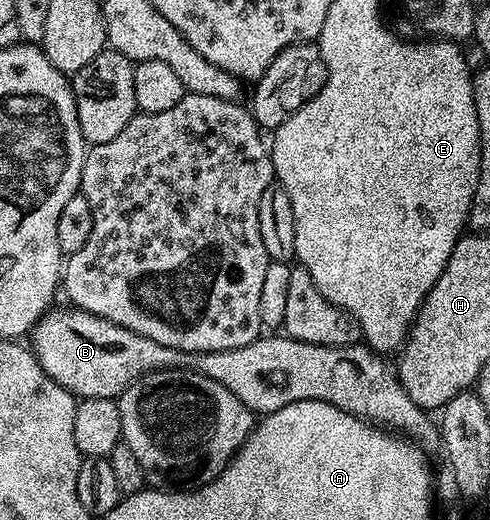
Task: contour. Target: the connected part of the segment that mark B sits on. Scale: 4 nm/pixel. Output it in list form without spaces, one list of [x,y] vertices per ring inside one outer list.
[[[67,308],[68,310],[49,309],[30,331],[30,349],[48,376],[66,388],[77,399],[82,398],[114,398],[119,399],[126,387],[136,381],[141,374],[150,374],[154,370],[193,370],[195,374],[206,376],[222,388],[230,388],[242,404],[252,411],[253,415],[263,416],[278,412],[278,408],[286,408],[295,402],[325,402],[331,406],[350,412],[355,418],[362,418],[389,432],[402,432],[403,437],[413,441],[425,452],[439,451],[442,443],[440,432],[435,421],[430,419],[429,411],[423,410],[410,396],[406,396],[406,388],[402,388],[397,371],[387,366],[385,359],[366,344],[350,346],[323,346],[310,344],[302,340],[294,340],[287,336],[280,338],[255,338],[250,344],[242,344],[242,348],[230,348],[226,352],[206,352],[195,354],[178,348],[170,348],[158,344],[158,340],[150,340],[141,334],[130,332],[130,328],[122,328],[102,316],[94,316],[85,310]]]

